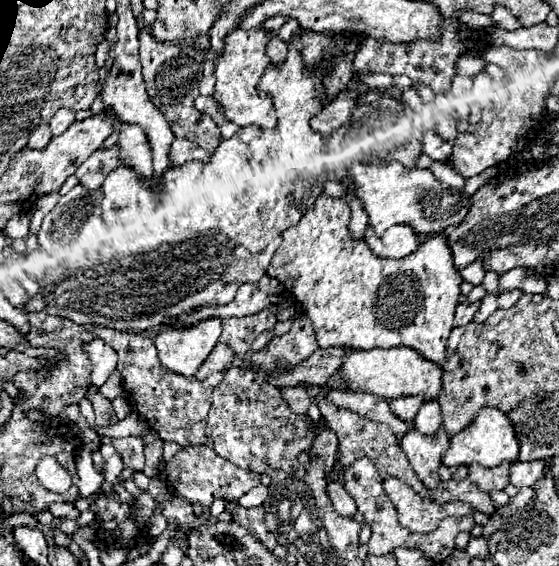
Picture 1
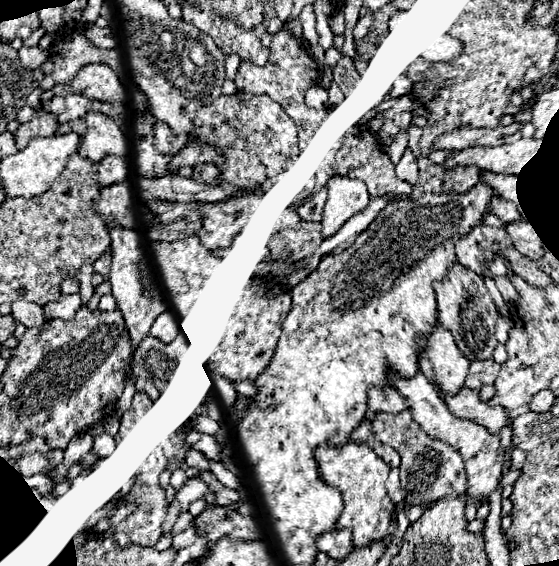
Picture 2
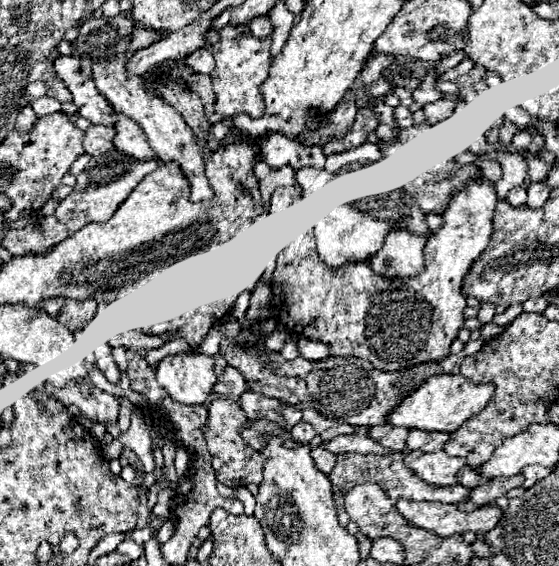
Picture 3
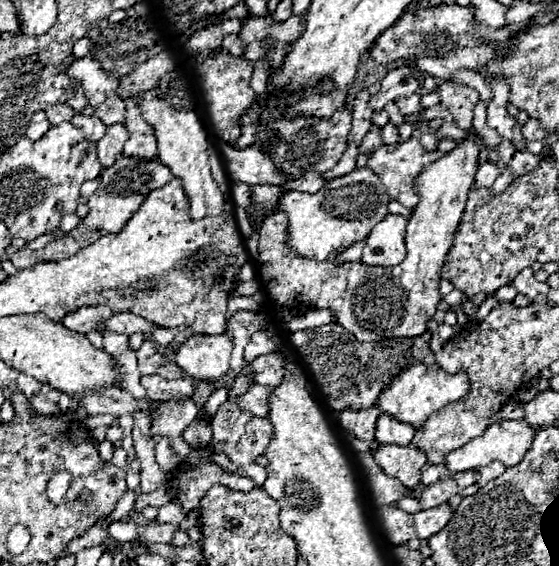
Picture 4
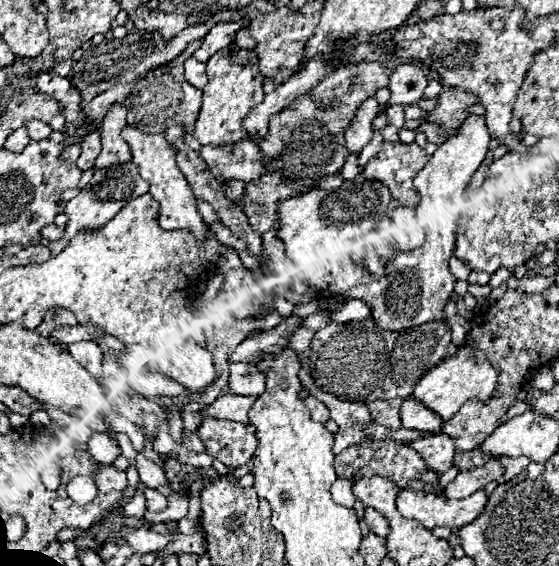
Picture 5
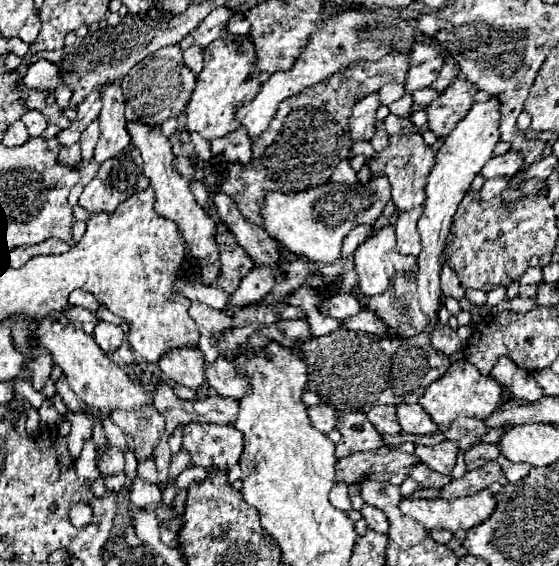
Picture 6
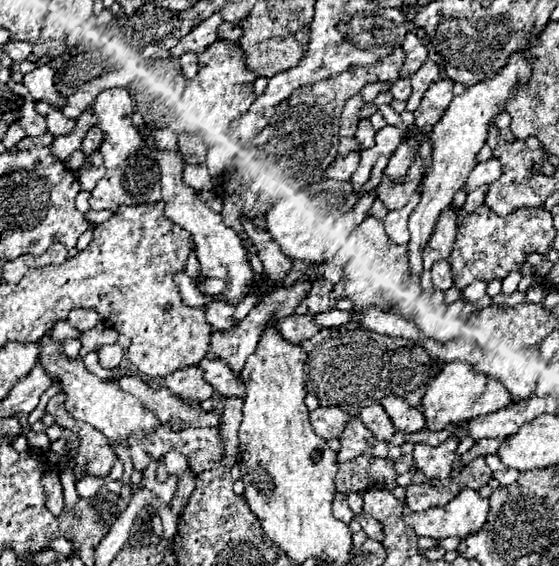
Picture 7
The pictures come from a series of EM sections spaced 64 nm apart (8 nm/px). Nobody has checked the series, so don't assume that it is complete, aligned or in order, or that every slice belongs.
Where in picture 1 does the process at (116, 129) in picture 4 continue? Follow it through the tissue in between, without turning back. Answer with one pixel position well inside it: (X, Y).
(92, 173)

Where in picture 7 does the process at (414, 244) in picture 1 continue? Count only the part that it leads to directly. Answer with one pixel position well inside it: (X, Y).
(396, 222)

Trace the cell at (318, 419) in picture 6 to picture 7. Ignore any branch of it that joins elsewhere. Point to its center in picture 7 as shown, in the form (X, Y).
(328, 423)

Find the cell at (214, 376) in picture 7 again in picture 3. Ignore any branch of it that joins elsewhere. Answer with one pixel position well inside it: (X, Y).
(257, 406)

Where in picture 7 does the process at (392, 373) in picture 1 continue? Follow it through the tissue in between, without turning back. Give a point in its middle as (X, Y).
(456, 394)

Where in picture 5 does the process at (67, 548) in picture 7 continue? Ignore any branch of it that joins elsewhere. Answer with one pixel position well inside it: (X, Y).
(89, 559)

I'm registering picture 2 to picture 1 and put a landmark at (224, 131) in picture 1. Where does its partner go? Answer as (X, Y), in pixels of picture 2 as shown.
(362, 435)

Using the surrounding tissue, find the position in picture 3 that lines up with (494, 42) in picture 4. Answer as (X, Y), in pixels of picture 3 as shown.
(502, 33)

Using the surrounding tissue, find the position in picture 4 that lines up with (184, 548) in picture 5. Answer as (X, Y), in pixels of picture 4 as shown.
(174, 555)

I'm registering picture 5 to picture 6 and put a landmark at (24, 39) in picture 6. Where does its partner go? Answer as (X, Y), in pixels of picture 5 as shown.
(31, 50)

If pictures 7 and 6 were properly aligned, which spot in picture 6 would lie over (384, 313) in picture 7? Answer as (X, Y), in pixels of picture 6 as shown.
(389, 320)

